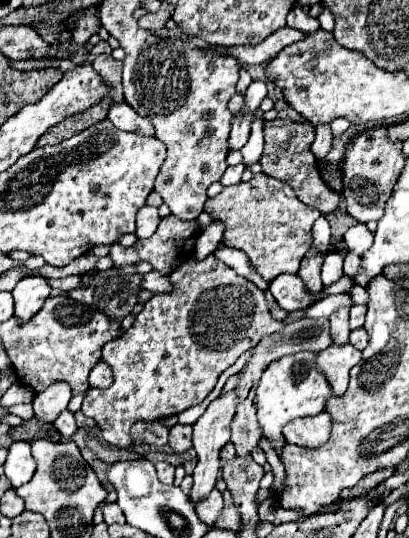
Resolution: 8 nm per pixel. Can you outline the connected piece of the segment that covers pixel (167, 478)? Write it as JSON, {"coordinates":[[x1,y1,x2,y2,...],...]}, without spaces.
{"coordinates":[[157,462,157,476,163,484,173,484,173,474,175,474,175,466,171,466,169,462]]}

